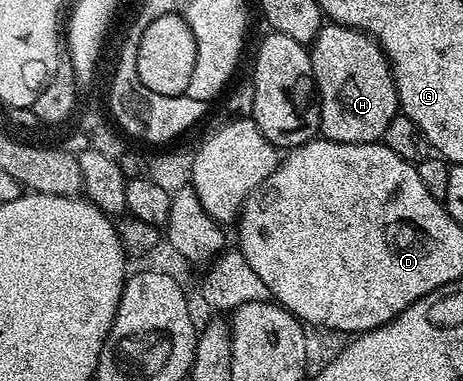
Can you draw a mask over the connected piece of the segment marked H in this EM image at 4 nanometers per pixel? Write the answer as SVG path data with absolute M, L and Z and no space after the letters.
M327 22L317 34L317 38L311 41L309 51L315 87L319 89L319 131L322 139L342 144L374 144L382 141L385 130L389 130L389 122L393 122L400 107L397 86L391 73L391 62L379 49L379 43L372 36L358 32L356 28Z

